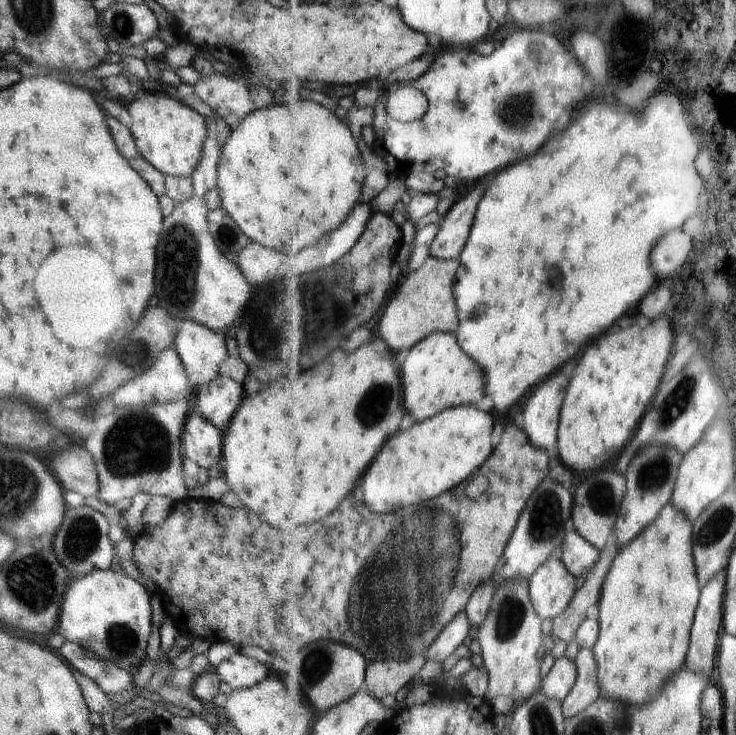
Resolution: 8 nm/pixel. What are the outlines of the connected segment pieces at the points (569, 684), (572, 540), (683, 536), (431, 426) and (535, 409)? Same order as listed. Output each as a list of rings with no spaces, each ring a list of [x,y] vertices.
[[[563,656],[555,661],[549,675],[544,679],[544,692],[549,694],[550,698],[556,698],[564,703],[574,690],[578,675],[579,668],[576,662]]]
[[[574,530],[566,534],[566,542],[560,551],[563,551],[561,558],[568,570],[576,578],[580,578],[584,573],[589,575],[596,568],[598,560],[602,558],[602,551]]]
[[[672,502],[662,510],[660,518],[650,526],[650,530],[642,532],[642,538],[636,538],[618,554],[608,574],[606,590],[598,604],[602,632],[595,646],[602,697],[646,706],[662,694],[670,676],[678,670],[678,666],[682,668],[689,657],[692,644],[690,634],[701,605],[701,592],[694,558],[694,523]]]
[[[457,406],[444,410],[440,416],[418,422],[416,432],[400,432],[396,434],[380,453],[374,464],[369,467],[366,482],[362,488],[366,490],[366,502],[372,506],[372,510],[380,514],[393,513],[406,506],[416,506],[420,502],[426,502],[446,494],[448,490],[456,488],[464,480],[470,479],[489,458],[495,453],[492,444],[492,432],[494,432],[494,416],[490,412],[484,412],[476,406]]]
[[[560,372],[542,386],[538,386],[526,402],[525,429],[532,442],[538,448],[548,450],[548,454],[553,458],[556,458],[559,452],[560,412],[566,400],[568,386],[570,378]]]

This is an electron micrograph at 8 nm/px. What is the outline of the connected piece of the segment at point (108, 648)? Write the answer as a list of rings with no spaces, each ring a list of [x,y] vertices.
[[[114,568],[92,570],[68,584],[56,631],[66,642],[80,644],[130,672],[133,668],[138,669],[147,658],[147,644],[152,632],[151,596],[140,582],[115,572]]]

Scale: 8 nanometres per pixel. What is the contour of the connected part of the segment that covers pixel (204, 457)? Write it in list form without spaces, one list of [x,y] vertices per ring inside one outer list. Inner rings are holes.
[[[190,412],[181,439],[181,452],[192,463],[208,470],[221,467],[222,432],[200,413]]]

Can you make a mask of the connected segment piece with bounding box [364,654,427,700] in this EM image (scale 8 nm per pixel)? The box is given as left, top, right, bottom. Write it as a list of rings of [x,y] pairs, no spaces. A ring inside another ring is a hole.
[[[420,654],[406,662],[372,662],[367,669],[367,688],[364,694],[370,694],[381,700],[386,696],[396,696],[402,688],[406,688],[411,680],[419,676],[426,664],[427,656]]]

